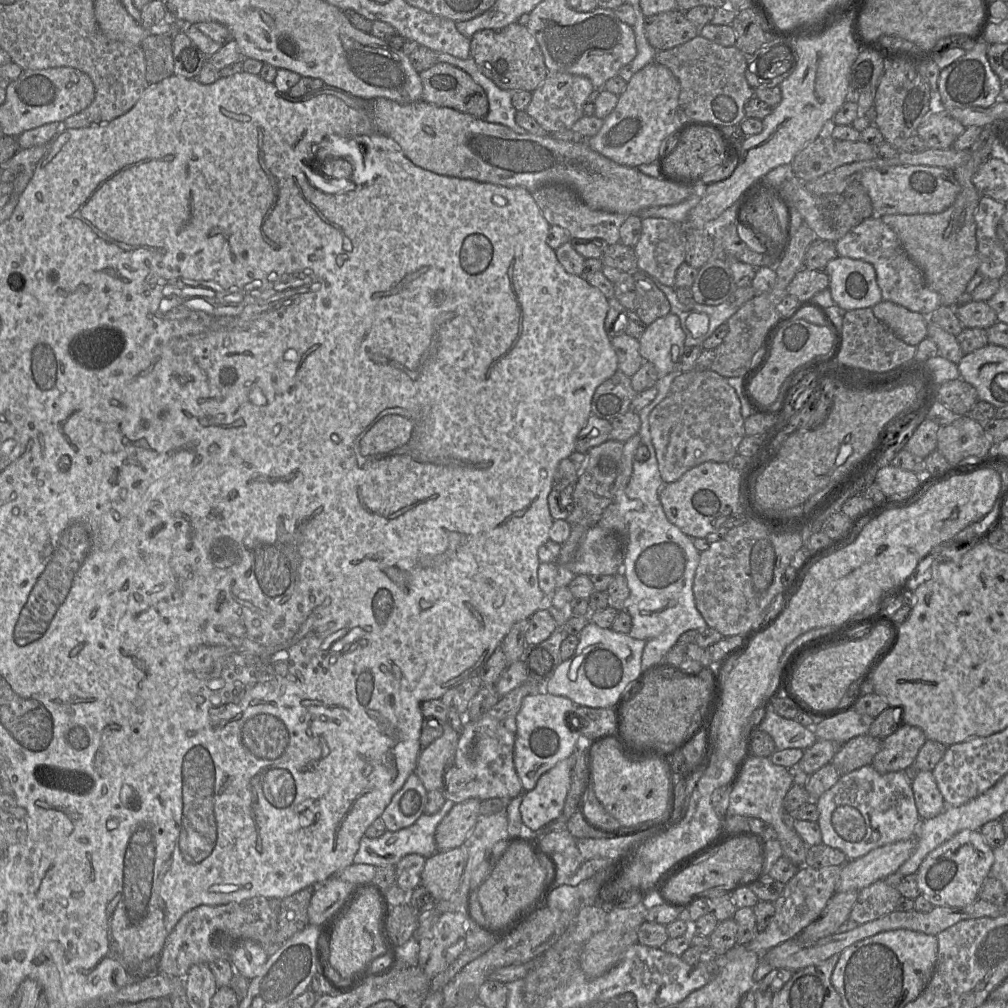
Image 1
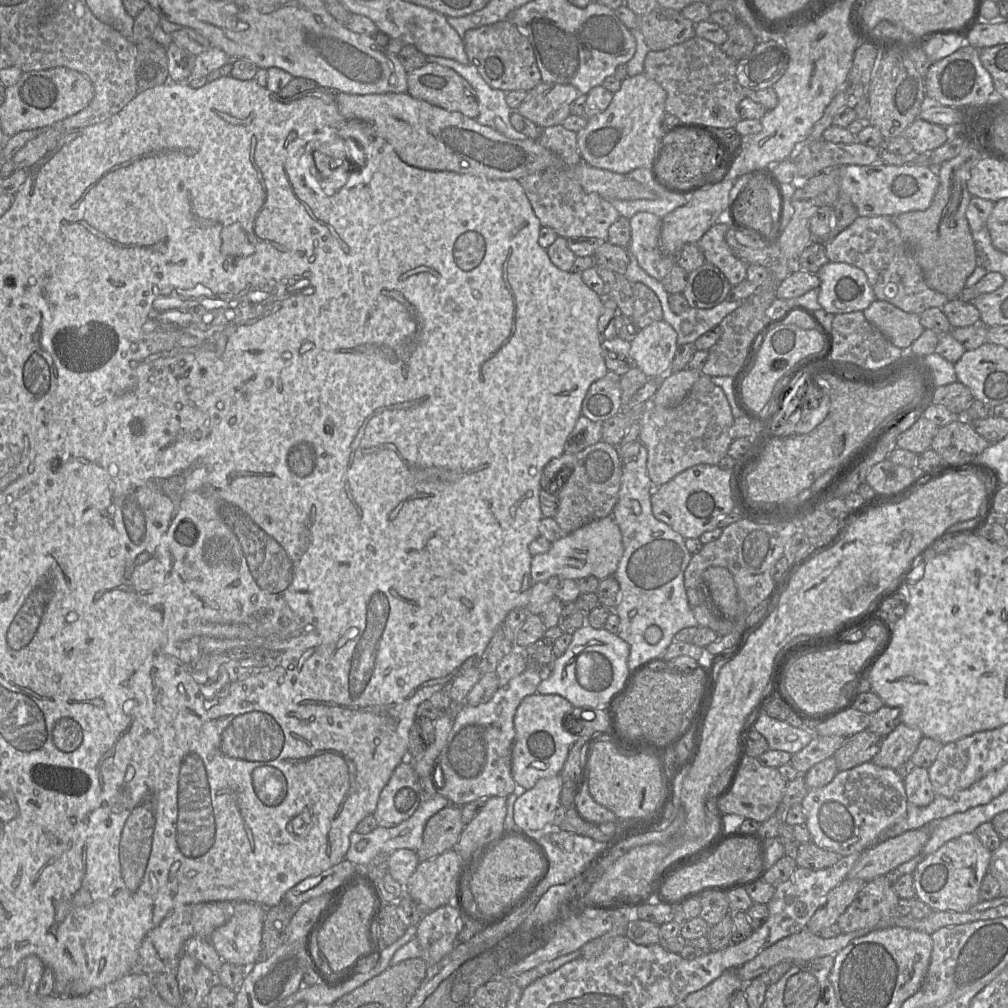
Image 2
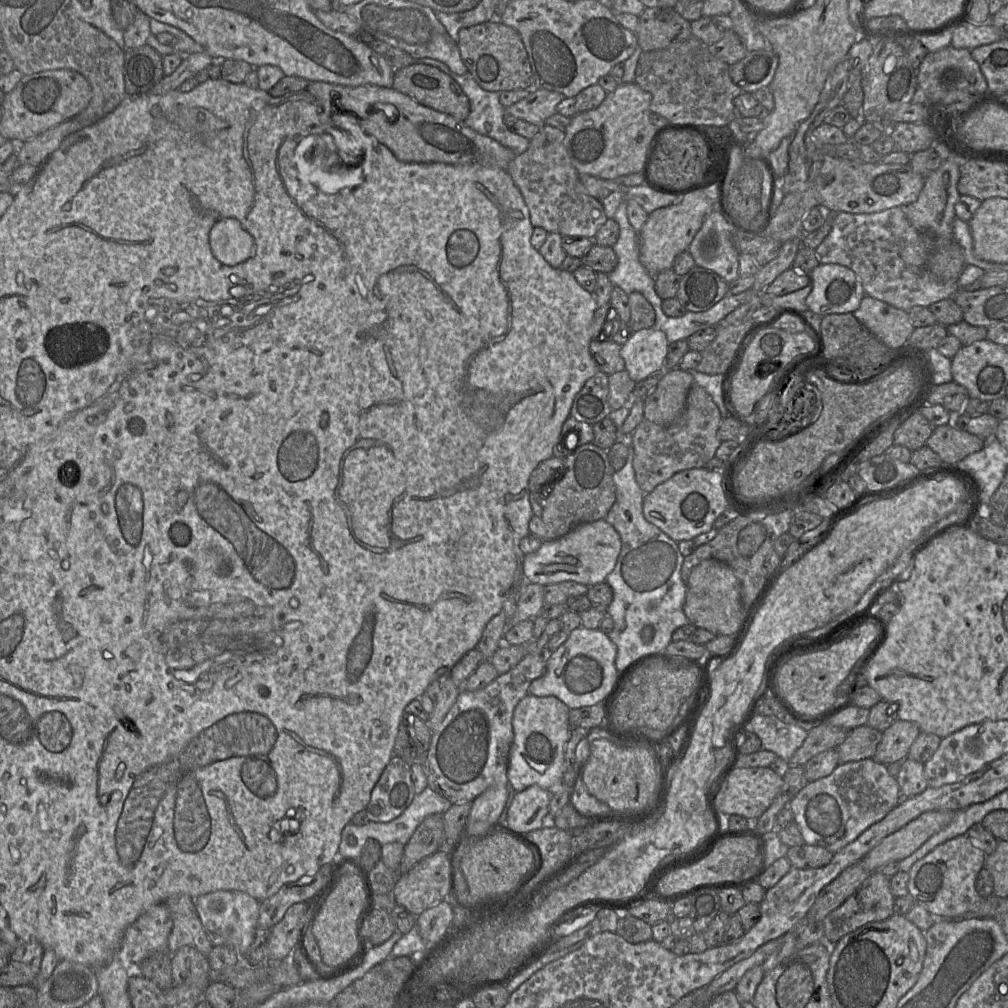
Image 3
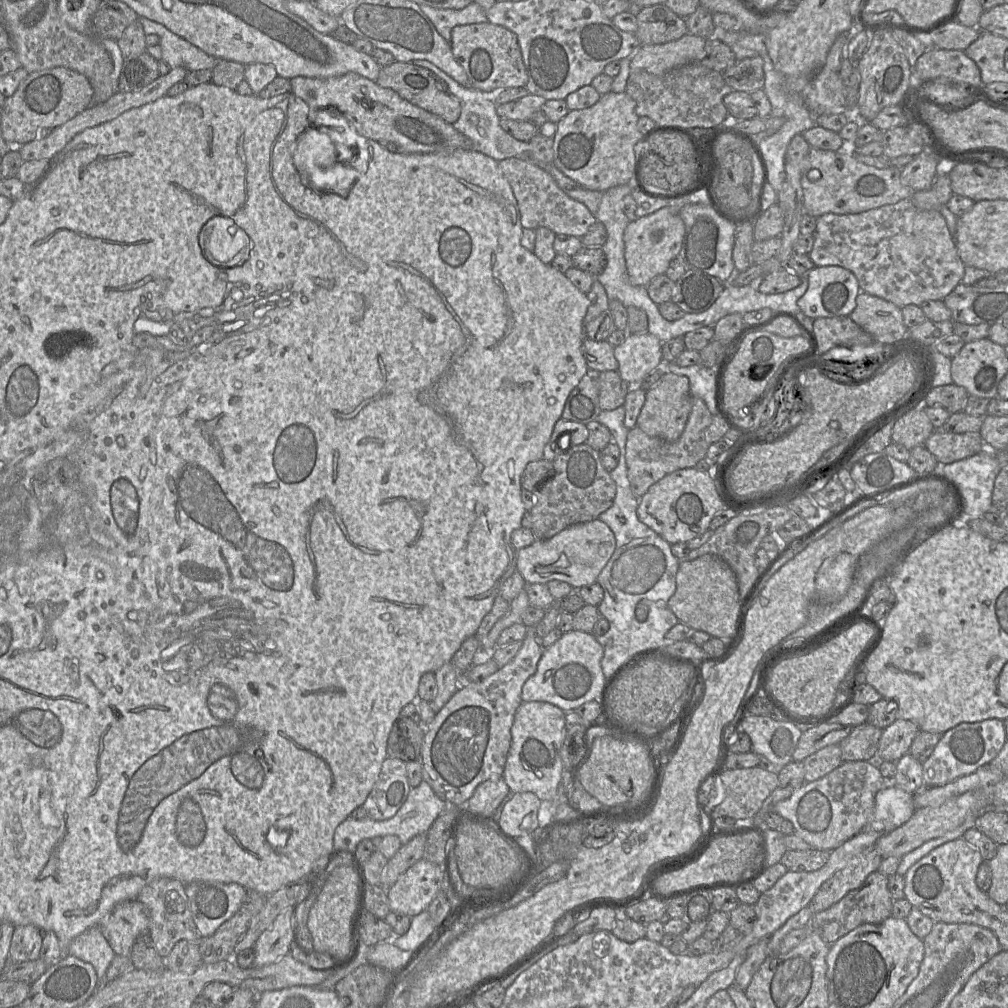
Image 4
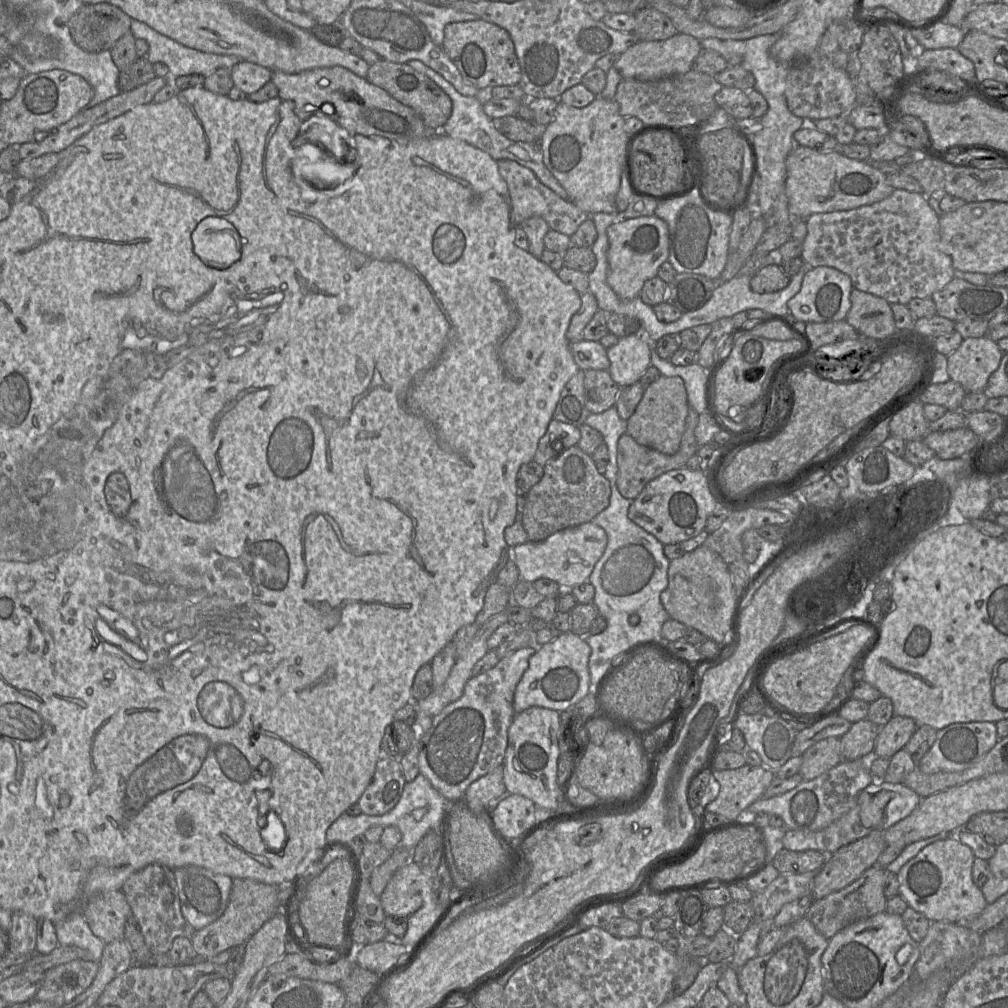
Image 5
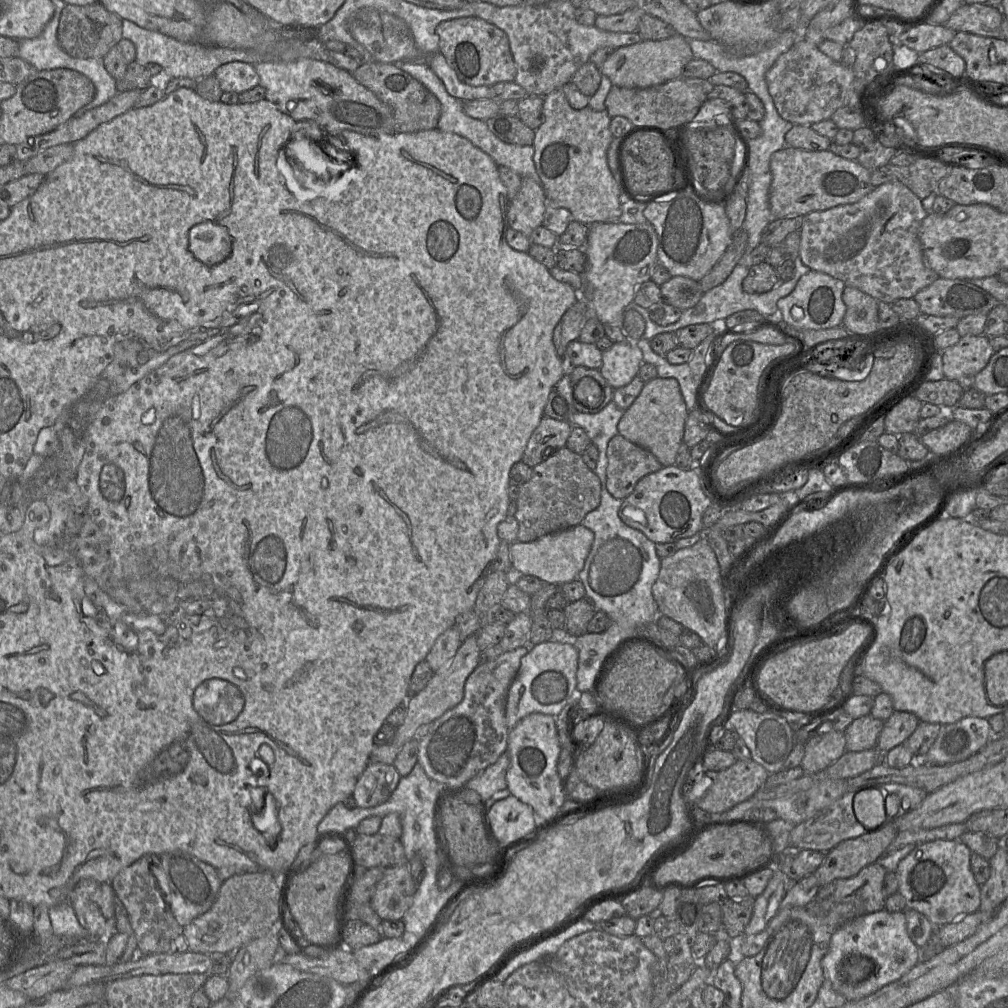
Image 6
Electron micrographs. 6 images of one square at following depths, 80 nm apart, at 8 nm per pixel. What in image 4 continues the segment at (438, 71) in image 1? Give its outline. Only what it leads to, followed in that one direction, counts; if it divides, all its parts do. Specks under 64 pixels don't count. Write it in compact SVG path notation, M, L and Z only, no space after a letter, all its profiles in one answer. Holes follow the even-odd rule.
M398 62L381 67L376 83L395 91L404 100L441 117L447 123L455 123L461 115L461 102L453 95L447 84L430 70L412 62Z

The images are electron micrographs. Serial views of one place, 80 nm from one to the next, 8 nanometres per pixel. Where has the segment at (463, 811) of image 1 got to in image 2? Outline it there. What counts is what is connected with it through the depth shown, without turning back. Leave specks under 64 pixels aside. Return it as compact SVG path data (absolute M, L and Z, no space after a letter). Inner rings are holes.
M450 804L430 817L423 831L422 845L416 851L420 862L453 849L464 826L459 806Z

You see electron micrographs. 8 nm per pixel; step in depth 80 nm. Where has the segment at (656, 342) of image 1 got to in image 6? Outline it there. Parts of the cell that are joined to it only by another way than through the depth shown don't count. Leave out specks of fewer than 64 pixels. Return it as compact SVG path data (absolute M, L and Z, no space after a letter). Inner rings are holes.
M630 340L613 343L602 351L601 375L608 384L620 388L629 384L638 374L643 363L643 353L639 346Z

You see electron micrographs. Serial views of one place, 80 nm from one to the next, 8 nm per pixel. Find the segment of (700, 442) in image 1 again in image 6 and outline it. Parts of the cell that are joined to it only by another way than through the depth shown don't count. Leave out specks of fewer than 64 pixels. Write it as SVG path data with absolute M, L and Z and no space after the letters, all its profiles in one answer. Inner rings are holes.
M617 434L607 445L606 488L617 499L629 496L644 476L663 468L648 450Z

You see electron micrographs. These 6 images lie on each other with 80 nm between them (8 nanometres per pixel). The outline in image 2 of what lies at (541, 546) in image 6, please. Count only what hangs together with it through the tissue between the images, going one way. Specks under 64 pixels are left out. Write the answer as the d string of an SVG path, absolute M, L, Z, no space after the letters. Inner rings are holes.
M612 516L595 520L551 543L549 550L532 556L531 577L534 583L552 576L560 580L594 576L603 580L612 576L623 555L622 534Z

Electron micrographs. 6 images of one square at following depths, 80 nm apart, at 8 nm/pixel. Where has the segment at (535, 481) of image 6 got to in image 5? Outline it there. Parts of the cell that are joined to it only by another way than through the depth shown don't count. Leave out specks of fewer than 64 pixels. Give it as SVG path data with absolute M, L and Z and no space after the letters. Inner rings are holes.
M572 446L544 466L538 483L527 491L521 523L529 542L540 542L551 534L590 522L610 502L610 482L600 474L591 456Z

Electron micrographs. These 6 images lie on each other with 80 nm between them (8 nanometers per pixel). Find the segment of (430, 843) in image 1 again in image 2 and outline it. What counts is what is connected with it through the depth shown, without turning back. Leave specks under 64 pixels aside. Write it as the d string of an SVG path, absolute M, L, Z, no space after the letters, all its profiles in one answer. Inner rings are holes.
M437 793L431 800L421 801L414 814L395 827L386 828L378 826L366 834L358 833L357 831L352 832L350 835L350 846L346 853L346 860L360 867L365 867L379 854L389 855L398 849L409 849L416 852L422 845L423 831L429 818L450 804L447 798Z

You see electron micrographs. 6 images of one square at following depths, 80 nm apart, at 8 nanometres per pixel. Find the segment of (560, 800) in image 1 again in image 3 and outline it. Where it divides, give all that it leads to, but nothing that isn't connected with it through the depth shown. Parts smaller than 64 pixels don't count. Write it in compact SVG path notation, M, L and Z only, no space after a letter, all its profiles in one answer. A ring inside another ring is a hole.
M532 785L523 791L517 792L507 813L507 829L524 833L543 827L543 818L549 811L551 793L538 785Z

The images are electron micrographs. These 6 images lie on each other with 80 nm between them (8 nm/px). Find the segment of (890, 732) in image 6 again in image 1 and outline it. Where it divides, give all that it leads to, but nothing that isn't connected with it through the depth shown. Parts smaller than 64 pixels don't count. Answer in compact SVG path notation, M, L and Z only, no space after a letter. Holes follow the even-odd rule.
M901 724L894 733L883 739L872 766L880 773L904 771L914 766L917 754L926 740L919 727Z

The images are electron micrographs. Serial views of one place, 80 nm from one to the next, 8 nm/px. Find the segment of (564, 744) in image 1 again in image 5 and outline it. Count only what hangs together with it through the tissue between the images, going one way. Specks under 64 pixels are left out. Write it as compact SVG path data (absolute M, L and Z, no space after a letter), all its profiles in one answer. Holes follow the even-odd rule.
M532 706L514 715L508 729L508 744L504 756L503 778L506 790L511 794L519 794L542 808L556 812L558 804L564 798L562 788L558 784L557 768L559 767L558 731L560 727L560 712L544 707Z

